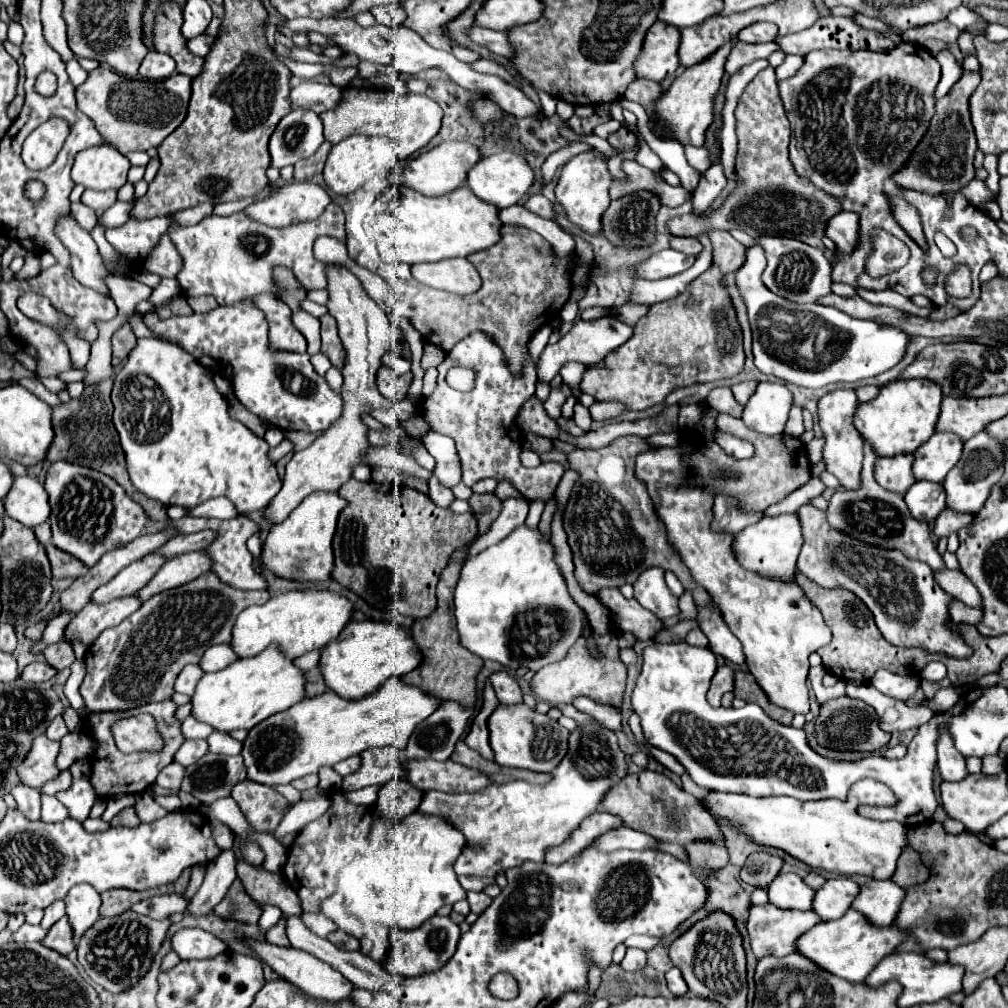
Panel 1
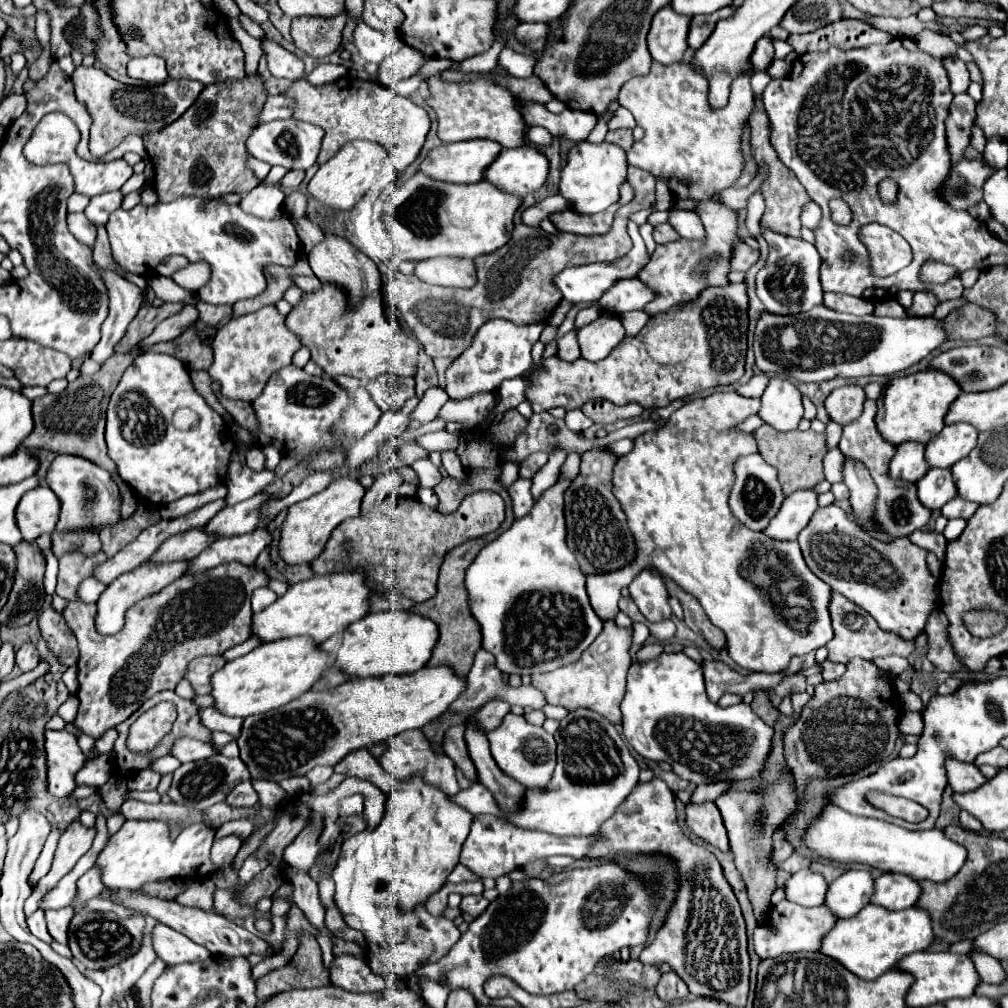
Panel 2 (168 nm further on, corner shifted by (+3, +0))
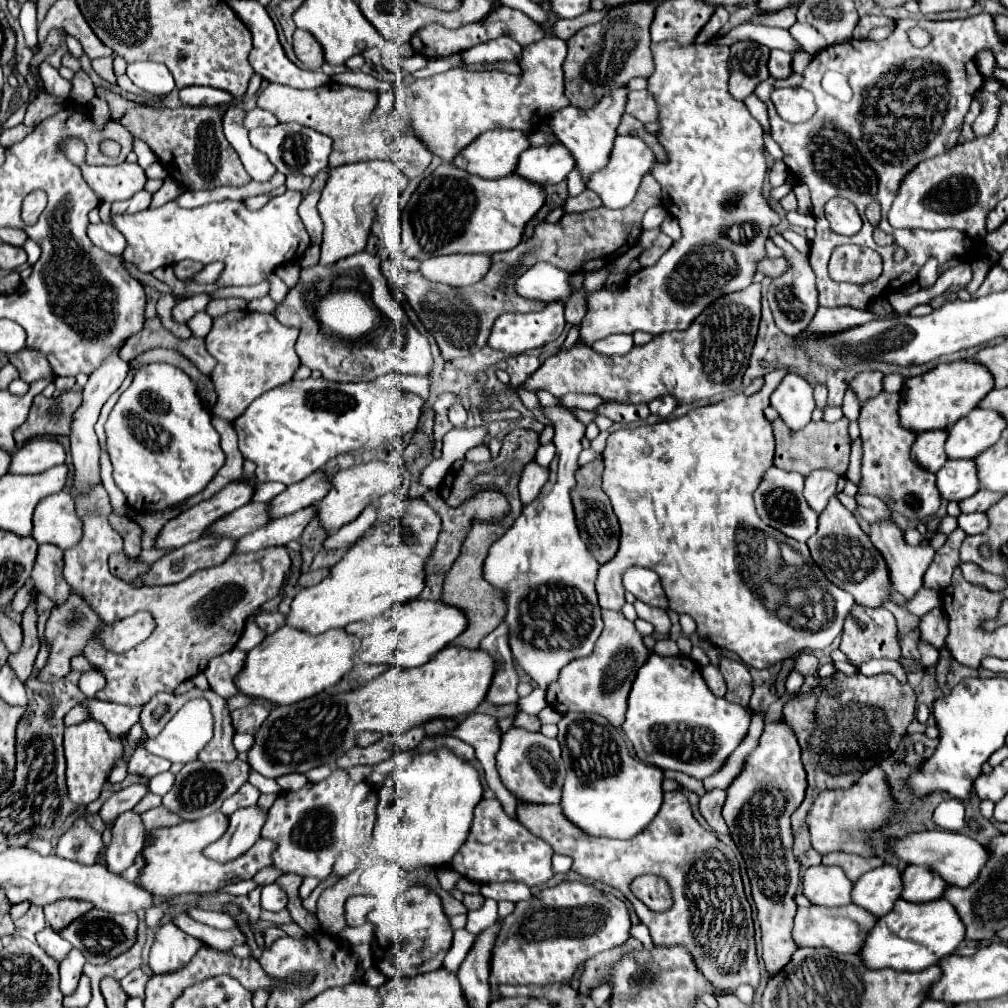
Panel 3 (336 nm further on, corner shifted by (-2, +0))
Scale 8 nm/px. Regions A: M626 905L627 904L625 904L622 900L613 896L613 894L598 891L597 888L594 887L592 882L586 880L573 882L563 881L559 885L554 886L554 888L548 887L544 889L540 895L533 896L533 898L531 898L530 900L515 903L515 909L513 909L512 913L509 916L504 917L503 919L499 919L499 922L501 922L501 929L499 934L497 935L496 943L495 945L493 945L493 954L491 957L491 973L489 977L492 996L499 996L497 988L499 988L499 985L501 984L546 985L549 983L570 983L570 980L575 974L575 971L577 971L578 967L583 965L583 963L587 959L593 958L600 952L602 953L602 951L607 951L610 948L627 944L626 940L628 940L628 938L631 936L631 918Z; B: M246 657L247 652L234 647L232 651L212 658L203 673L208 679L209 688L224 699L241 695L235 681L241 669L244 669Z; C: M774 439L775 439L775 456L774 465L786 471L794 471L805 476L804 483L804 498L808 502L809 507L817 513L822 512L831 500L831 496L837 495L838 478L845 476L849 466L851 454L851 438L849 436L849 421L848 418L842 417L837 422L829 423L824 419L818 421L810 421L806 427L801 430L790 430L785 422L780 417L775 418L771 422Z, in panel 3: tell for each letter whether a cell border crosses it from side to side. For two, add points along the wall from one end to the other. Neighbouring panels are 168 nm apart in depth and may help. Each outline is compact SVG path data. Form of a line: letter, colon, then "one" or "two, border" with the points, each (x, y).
A: one
B: one
C: two, border (839, 476), (831, 469), (821, 468), (814, 469), (805, 477)

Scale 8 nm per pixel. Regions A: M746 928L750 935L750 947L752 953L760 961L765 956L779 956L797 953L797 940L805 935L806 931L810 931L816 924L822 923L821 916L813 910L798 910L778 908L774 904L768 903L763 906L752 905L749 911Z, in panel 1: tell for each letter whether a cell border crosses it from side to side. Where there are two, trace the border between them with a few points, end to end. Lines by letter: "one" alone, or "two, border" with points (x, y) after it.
A: one

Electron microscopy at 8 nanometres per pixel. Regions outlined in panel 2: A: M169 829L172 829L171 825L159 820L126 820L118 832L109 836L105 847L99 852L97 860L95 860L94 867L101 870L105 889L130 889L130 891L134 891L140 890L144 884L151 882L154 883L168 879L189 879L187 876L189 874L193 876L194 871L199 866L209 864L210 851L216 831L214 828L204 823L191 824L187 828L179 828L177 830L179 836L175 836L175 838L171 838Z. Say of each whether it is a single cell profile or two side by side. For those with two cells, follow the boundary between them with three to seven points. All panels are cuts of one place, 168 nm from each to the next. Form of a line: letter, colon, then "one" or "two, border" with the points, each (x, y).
A: one

